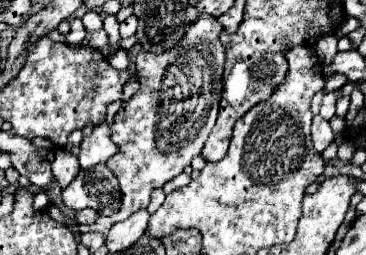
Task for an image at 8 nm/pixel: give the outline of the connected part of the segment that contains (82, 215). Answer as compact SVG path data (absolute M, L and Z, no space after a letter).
M77 210L75 212L75 220L77 220L77 224L81 224L81 226L93 226L95 224L95 220L97 220L97 212L91 212L91 210Z

